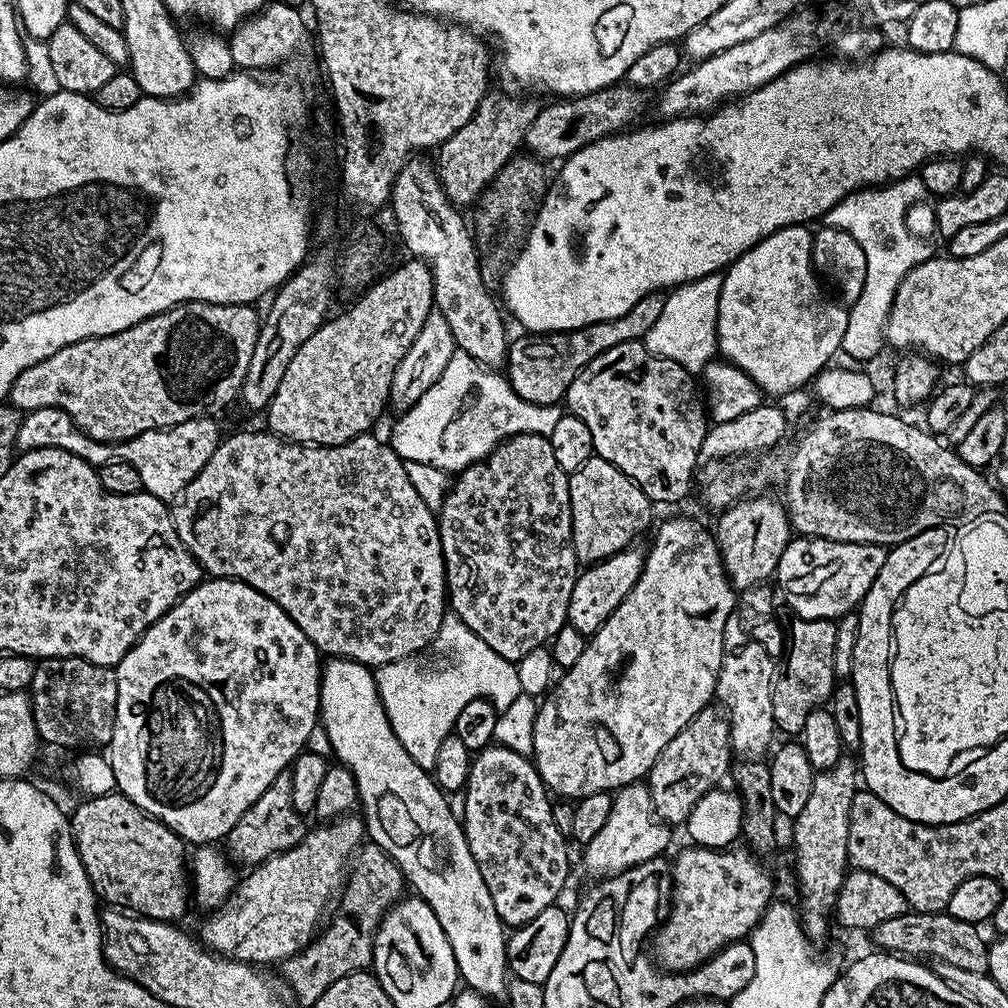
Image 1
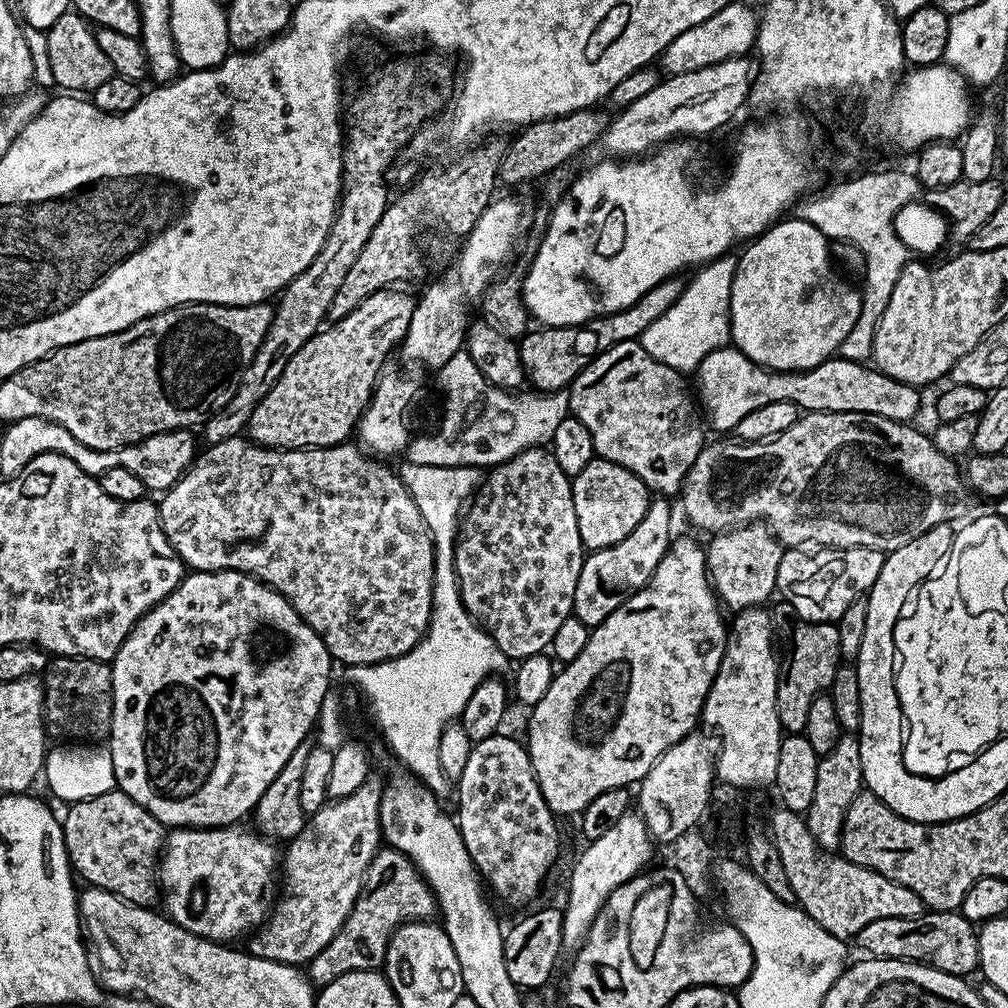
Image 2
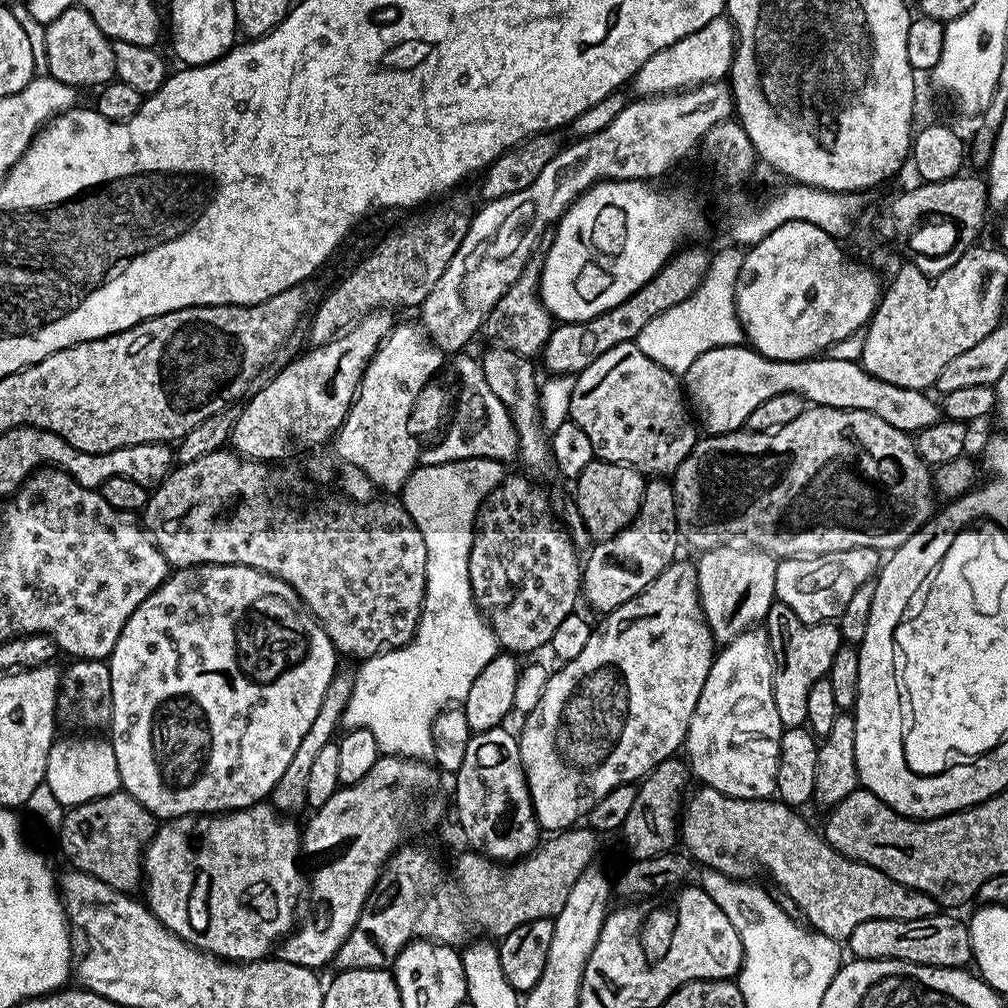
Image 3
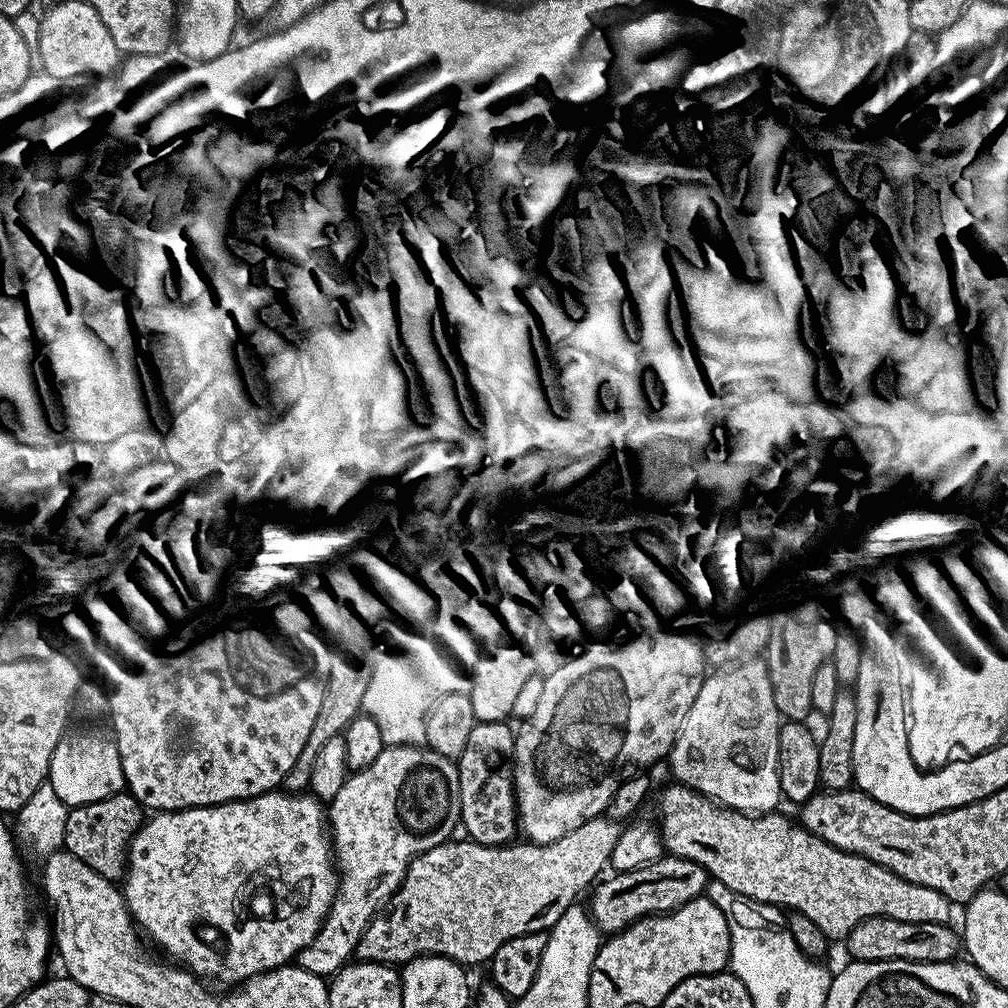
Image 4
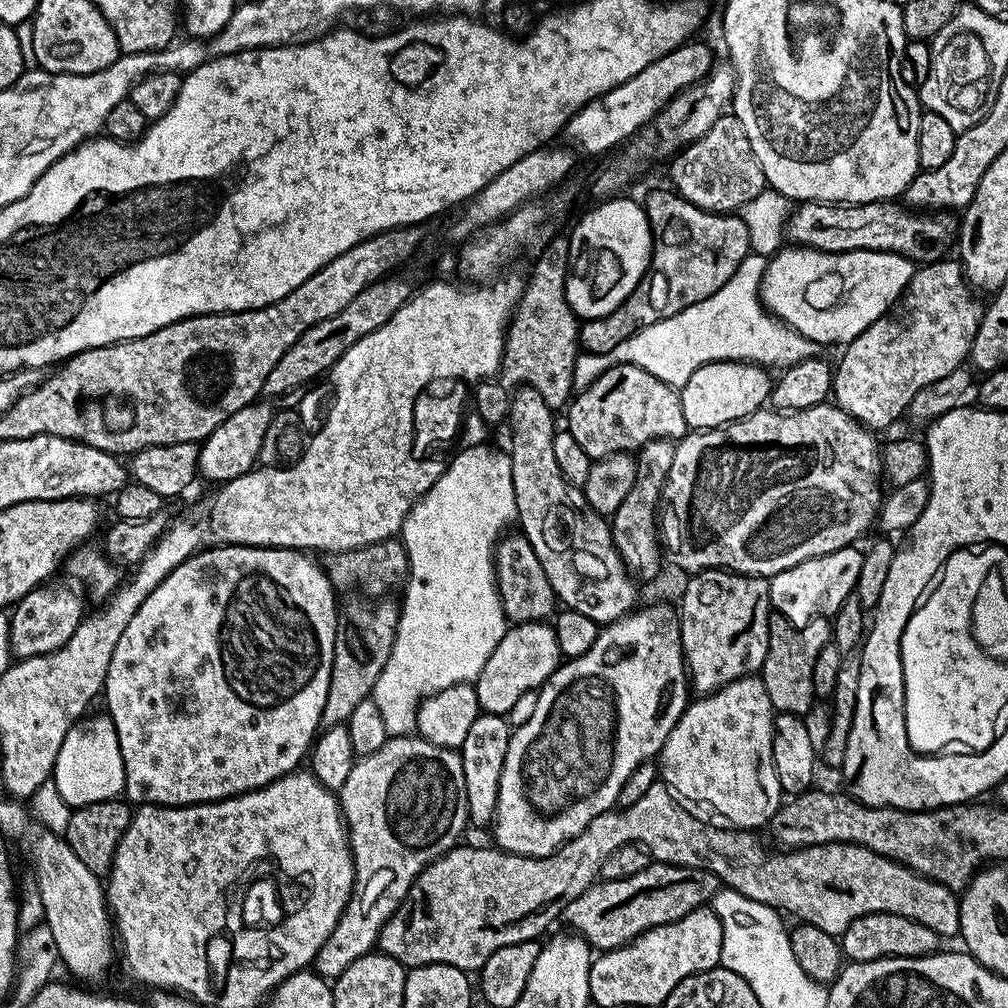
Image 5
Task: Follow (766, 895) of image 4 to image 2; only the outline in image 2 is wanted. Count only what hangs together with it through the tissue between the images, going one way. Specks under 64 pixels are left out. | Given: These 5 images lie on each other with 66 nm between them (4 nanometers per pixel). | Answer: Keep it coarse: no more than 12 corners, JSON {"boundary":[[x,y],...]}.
{"boundary":[[801,813],[770,833],[796,904],[848,942],[878,918],[925,911],[914,890],[829,855]]}

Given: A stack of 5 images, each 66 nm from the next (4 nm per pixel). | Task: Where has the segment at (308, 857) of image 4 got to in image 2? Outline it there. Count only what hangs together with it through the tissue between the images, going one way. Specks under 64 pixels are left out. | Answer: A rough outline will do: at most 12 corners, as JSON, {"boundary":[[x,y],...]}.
{"boundary":[[251,827],[178,828],[162,904],[190,934],[236,942],[267,921],[278,848]]}

